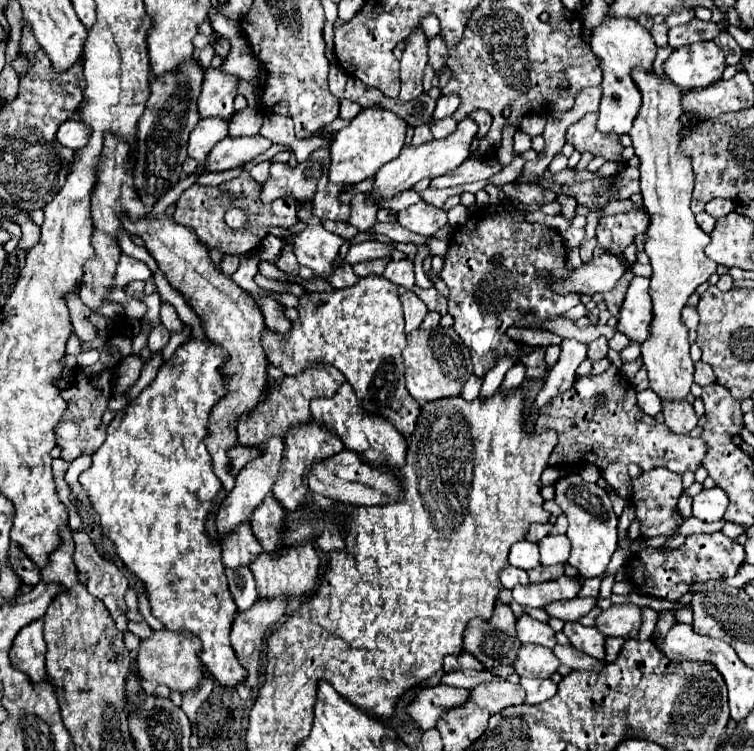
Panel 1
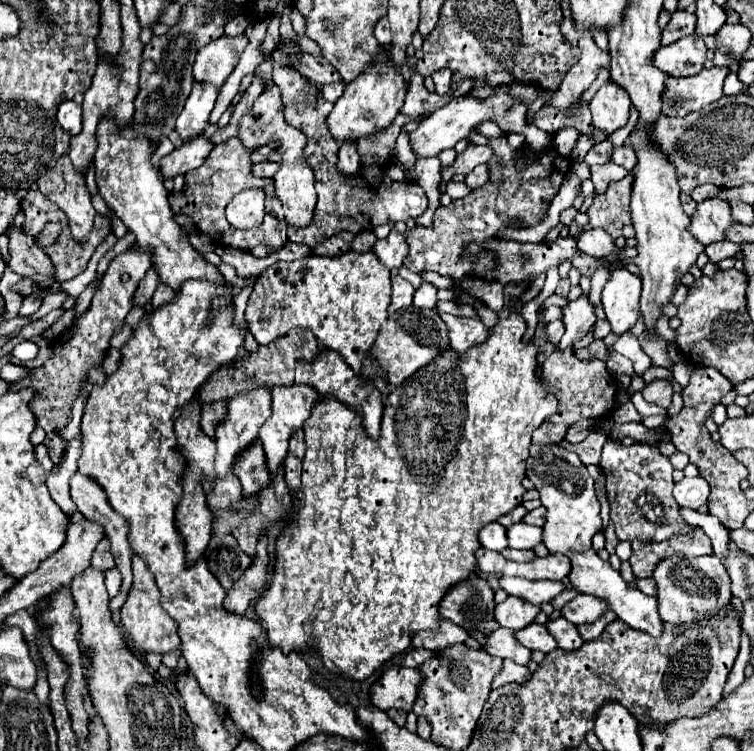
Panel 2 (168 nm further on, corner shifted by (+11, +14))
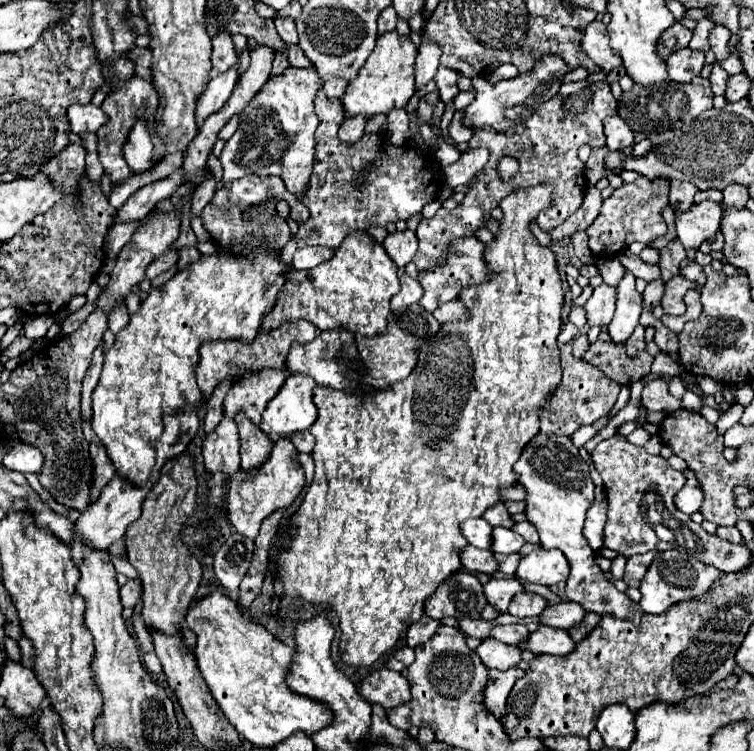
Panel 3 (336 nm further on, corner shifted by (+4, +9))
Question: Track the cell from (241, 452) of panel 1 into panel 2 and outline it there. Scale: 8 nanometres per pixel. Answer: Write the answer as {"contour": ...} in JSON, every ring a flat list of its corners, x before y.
{"contour":[[223,401,207,405,203,403,203,417,201,417,201,427,203,431,215,439,215,429,219,427,219,423,223,421,223,415,227,415,227,405]]}

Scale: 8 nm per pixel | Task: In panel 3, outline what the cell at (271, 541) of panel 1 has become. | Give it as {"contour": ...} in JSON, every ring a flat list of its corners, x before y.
{"contour":[[236,414,236,424,238,424,238,434,240,434,240,458,242,458,242,468,250,470,254,466,260,466,268,460,270,450,272,450,272,440,268,434,260,430,246,414]]}

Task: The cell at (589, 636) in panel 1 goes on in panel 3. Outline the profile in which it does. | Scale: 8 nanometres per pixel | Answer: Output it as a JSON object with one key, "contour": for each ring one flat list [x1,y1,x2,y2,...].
{"contour":[[538,626,536,632,528,634,528,642,524,646,518,646,522,650,530,650,534,654,568,654,574,648,574,640,568,636,568,632,560,628,550,626]]}

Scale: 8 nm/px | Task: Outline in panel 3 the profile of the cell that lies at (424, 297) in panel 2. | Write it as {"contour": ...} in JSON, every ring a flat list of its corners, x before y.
{"contour":[[474,236,456,238,456,242,452,242,452,246,448,250,448,262,444,262,444,266,436,266,436,270,424,270,424,274,418,274,418,280,424,288,420,306,426,308,428,312,434,312,440,304,454,300,462,288,486,282,486,278,490,278,490,272,486,268,482,252,484,252,484,244,480,240,476,240]]}

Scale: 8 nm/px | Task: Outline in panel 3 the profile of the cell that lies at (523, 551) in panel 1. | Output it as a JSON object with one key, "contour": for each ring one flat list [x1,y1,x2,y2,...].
{"contour":[[470,518,460,524,460,532,468,540,468,544,476,548,488,550,492,544,492,526,484,518]]}

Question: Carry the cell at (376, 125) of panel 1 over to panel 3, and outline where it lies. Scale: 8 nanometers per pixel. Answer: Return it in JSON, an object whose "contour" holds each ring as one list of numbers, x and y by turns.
{"contour":[[396,30,392,34,380,34,376,48,372,50,368,62,360,68,360,74,348,84,342,104,348,116,362,114,366,118,374,114,388,114,392,108,404,108,414,94,414,58,418,50,410,36,402,36]]}

